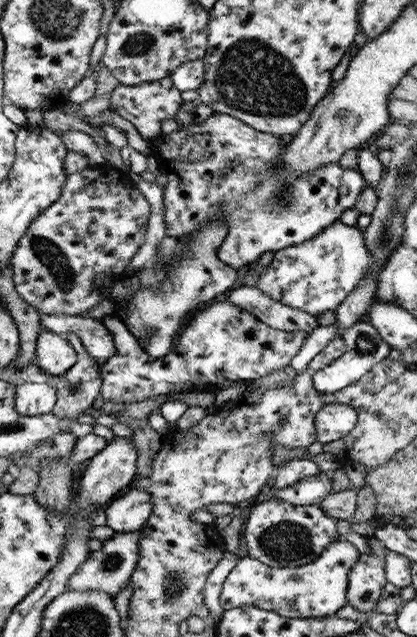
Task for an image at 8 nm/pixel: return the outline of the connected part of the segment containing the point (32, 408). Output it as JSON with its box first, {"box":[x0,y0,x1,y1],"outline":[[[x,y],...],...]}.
{"box":[16,383,58,417],"outline":[[[24,383],[16,386],[16,409],[21,414],[41,417],[52,411],[58,398],[57,389],[51,383]]]}

